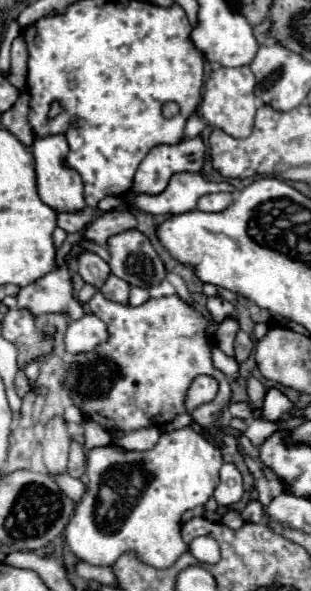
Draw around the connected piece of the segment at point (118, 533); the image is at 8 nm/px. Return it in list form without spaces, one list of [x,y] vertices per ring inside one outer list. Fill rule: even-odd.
[[[192,427],[176,429],[172,433],[162,433],[160,441],[148,451],[126,451],[124,447],[118,445],[92,449],[86,465],[86,475],[88,475],[86,493],[76,505],[74,517],[66,527],[66,541],[72,553],[80,561],[98,567],[112,567],[120,555],[130,551],[140,561],[158,569],[166,569],[174,565],[174,561],[184,551],[188,551],[188,545],[182,541],[182,533],[180,533],[182,515],[188,509],[206,505],[216,485],[220,483],[218,471],[222,463],[224,461],[220,449],[212,445],[208,439],[200,437]]]

